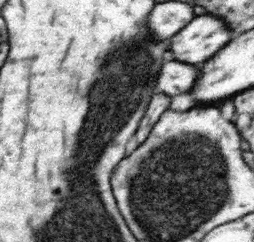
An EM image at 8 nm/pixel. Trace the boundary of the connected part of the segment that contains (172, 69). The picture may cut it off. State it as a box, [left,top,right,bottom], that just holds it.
[157,60,199,96]

